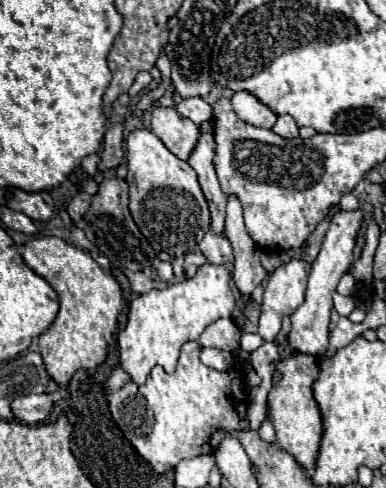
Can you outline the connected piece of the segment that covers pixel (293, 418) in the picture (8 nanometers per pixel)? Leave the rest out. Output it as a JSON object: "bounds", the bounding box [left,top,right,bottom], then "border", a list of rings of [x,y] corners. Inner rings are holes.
{"bounds":[268,353,324,471],"border":[[[292,353],[288,359],[282,359],[278,369],[282,373],[282,379],[276,387],[272,387],[268,395],[278,445],[288,453],[292,453],[306,471],[312,471],[316,467],[316,453],[320,451],[320,437],[324,435],[324,425],[320,421],[320,407],[312,397],[312,383],[316,381],[320,369],[316,357],[302,353]]]}

